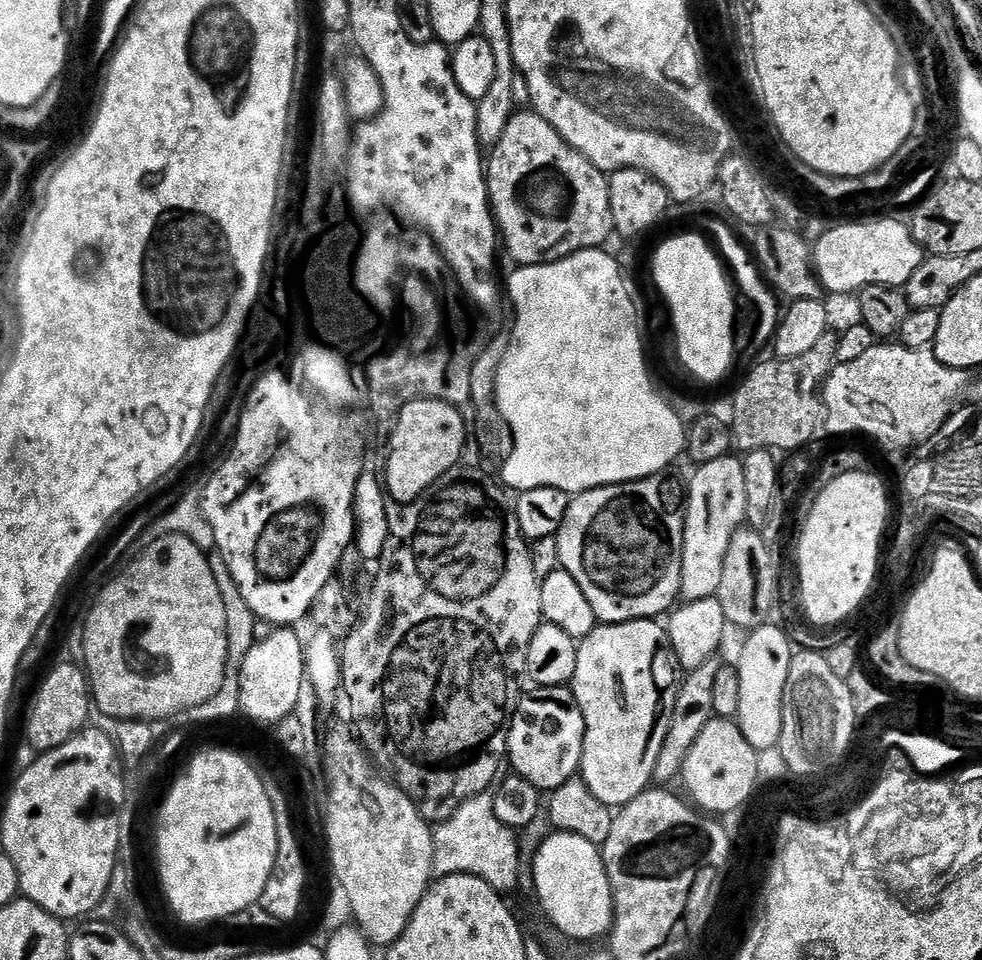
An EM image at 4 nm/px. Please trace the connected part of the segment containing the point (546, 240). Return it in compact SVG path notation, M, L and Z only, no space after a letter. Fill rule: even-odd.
M517 110L513 112L510 122L506 122L506 130L502 130L502 138L498 138L496 144L491 145L489 155L486 160L486 175L488 177L488 202L492 206L492 219L496 221L499 239L502 241L502 248L508 251L508 256L513 260L513 265L527 266L529 264L552 264L556 260L561 260L567 256L571 256L574 252L581 252L587 248L598 248L607 245L608 232L613 231L612 215L610 214L610 190L608 189L608 176L595 168L592 163L586 159L578 150L574 150L563 140L558 134L558 130L554 130L554 126L550 126L550 122L546 122L546 118L542 118L534 110Z

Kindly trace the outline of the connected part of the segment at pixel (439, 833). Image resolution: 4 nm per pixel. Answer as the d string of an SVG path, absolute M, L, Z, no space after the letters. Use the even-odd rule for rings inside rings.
M487 791L470 798L448 820L435 825L432 841L434 842L434 862L432 875L439 878L454 874L470 874L482 878L495 892L509 894L520 880L520 853L522 847L517 833L507 828L494 814L492 792Z

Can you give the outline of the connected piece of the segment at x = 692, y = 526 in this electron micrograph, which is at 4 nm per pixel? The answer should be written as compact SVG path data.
M729 454L722 458L714 458L714 462L706 462L695 469L692 481L686 484L686 507L684 510L684 537L682 538L682 582L680 583L680 595L685 601L690 600L711 600L715 597L718 586L721 585L722 566L726 557L726 550L732 534L740 528L748 514L748 503L746 502L746 476L744 474L744 462L739 455Z

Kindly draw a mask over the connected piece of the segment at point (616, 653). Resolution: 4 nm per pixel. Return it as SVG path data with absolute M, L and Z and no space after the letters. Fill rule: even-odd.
M659 619L631 620L621 624L600 624L578 644L578 666L574 666L572 693L582 710L586 734L579 775L594 790L598 802L619 810L648 791L662 754L662 742L670 730L670 718L680 689L682 669L672 649L668 629Z

